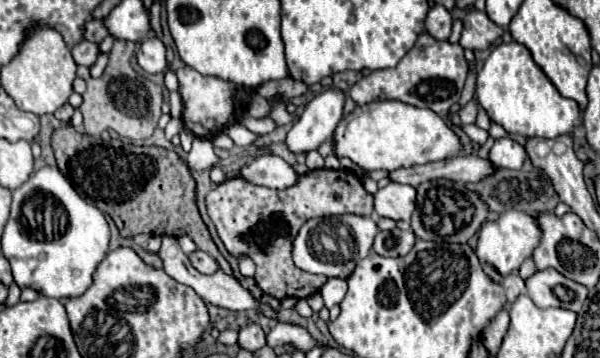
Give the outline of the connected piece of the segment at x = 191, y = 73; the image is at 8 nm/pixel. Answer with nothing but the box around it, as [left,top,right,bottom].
[177,66,243,140]

